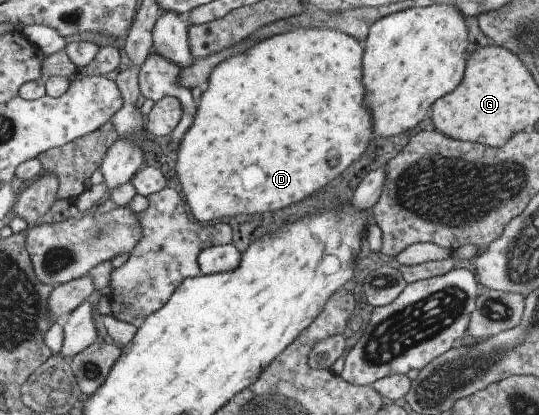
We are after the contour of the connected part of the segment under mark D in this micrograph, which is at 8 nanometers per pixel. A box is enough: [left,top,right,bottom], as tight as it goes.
[174,25,372,223]

